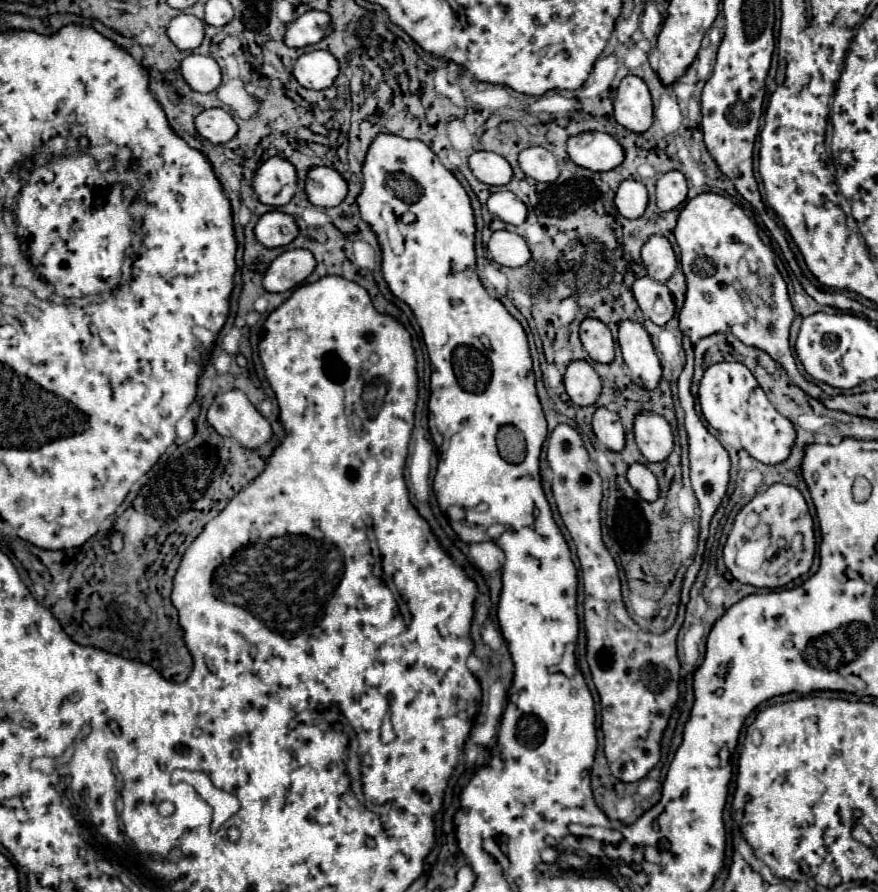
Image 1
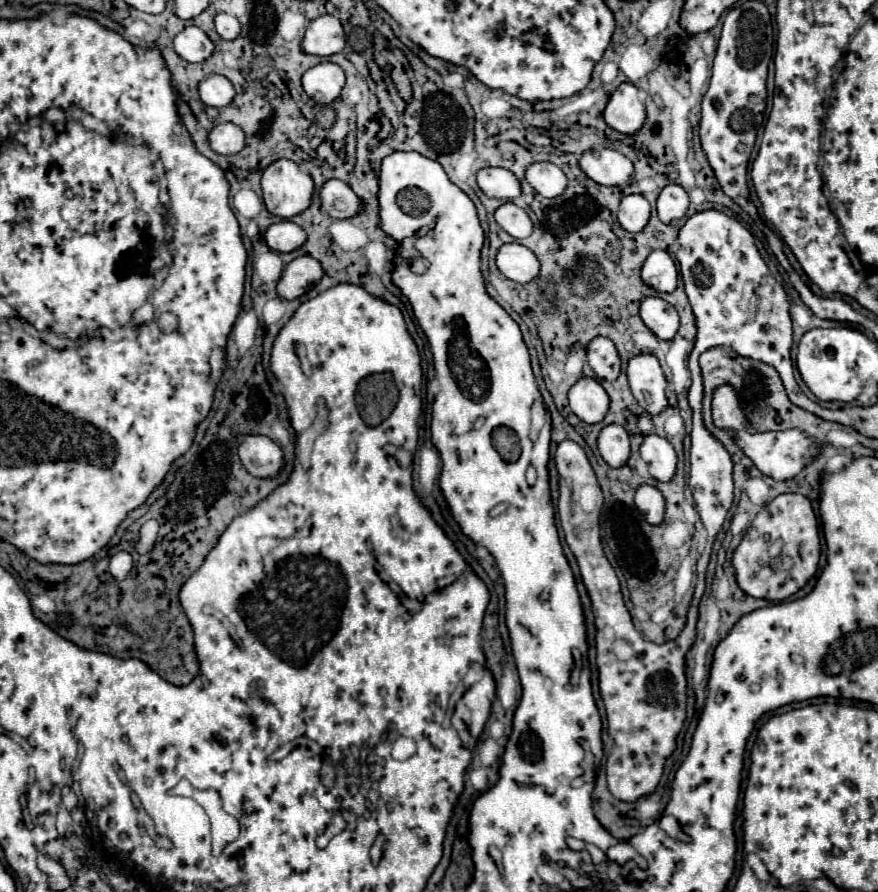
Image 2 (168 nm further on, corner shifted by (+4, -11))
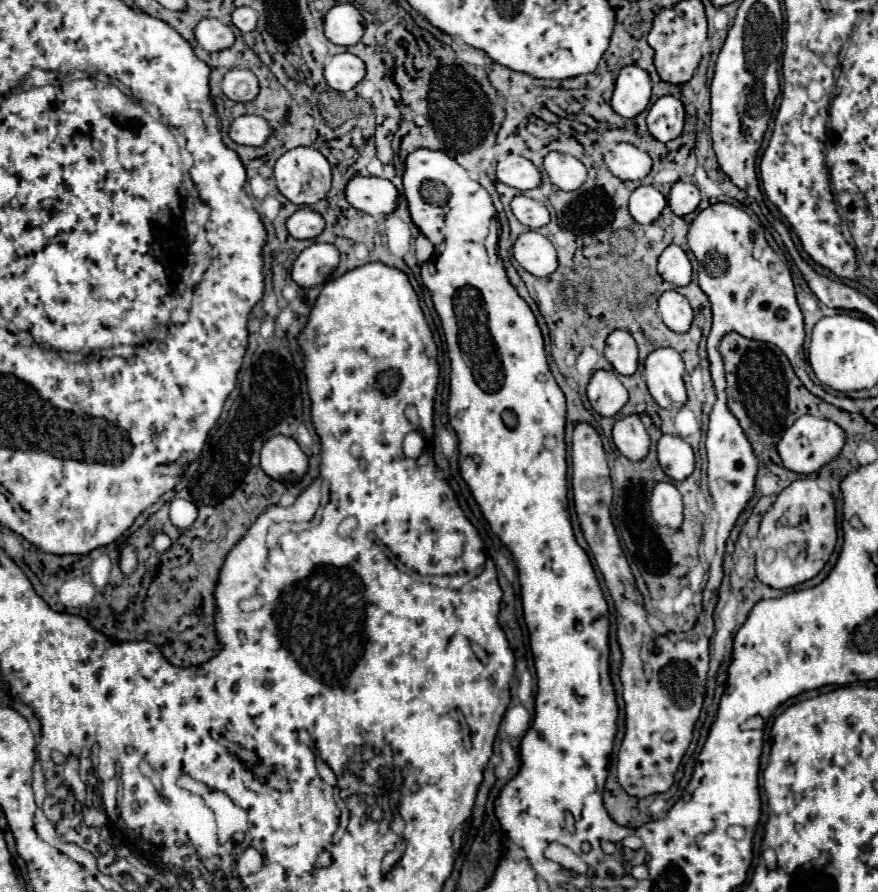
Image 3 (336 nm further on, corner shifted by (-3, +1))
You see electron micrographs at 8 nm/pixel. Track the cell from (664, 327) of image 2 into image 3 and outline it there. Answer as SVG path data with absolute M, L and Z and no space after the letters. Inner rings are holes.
M676 290L664 292L658 300L658 306L660 306L662 320L670 330L680 332L680 334L690 330L690 324L694 320L694 312L692 312L690 302L682 294L678 294Z

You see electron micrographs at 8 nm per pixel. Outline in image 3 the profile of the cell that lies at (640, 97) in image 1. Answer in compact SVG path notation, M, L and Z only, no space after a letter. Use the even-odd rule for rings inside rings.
M636 64L624 66L616 78L616 88L612 94L612 108L624 118L634 118L646 110L650 102L650 76Z

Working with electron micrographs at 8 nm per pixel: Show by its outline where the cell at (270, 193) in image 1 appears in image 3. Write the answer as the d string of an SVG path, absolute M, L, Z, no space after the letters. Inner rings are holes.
M294 148L274 166L278 190L294 204L312 206L330 190L330 164L316 148Z

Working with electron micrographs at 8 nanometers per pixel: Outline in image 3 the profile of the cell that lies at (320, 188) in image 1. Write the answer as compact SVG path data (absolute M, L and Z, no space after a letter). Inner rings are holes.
M356 176L346 186L346 198L354 208L366 214L386 216L396 210L400 194L390 180Z

